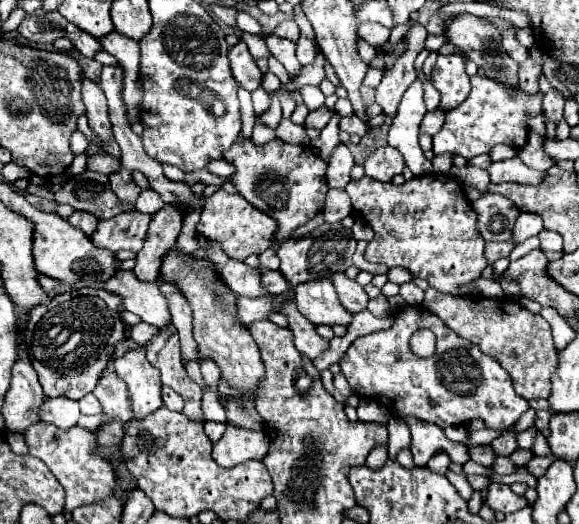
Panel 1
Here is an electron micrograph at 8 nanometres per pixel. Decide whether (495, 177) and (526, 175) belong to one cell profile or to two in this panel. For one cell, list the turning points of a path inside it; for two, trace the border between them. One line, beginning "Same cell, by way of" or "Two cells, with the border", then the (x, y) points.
Same cell, by way of (499, 170)

